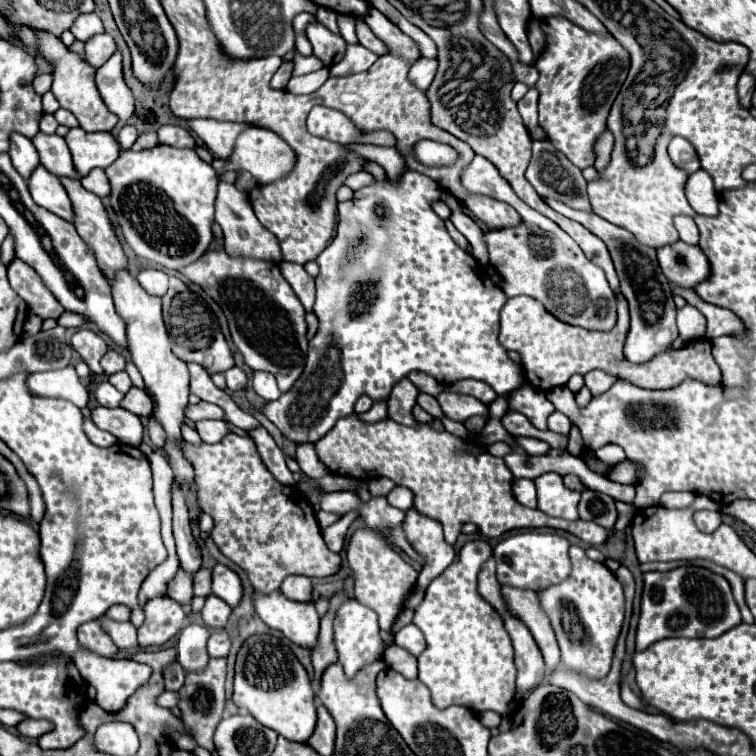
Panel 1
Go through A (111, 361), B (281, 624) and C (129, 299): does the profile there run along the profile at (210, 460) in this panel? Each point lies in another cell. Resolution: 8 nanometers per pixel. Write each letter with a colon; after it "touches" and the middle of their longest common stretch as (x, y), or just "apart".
A: apart
B: touches (267, 593)
C: touches (188, 461)

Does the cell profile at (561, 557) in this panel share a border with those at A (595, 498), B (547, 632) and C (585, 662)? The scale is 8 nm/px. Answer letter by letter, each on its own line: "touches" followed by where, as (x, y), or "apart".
A: apart
B: touches (521, 588)
C: touches (567, 577)

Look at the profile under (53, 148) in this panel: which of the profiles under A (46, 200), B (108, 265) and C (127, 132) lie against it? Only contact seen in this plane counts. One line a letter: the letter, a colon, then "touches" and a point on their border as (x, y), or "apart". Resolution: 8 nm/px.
A: touches (50, 171)
B: touches (70, 177)
C: apart

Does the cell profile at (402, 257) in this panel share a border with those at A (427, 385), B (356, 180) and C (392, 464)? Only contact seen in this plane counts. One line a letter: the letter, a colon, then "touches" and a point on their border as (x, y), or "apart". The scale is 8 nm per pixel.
A: touches (428, 375)
B: touches (365, 185)
C: touches (332, 426)

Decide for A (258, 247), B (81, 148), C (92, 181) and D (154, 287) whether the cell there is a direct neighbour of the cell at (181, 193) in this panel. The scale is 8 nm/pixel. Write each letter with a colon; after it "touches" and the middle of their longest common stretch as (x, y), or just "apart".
A: touches (215, 200)
B: touches (114, 160)
C: touches (108, 181)
D: touches (163, 269)

